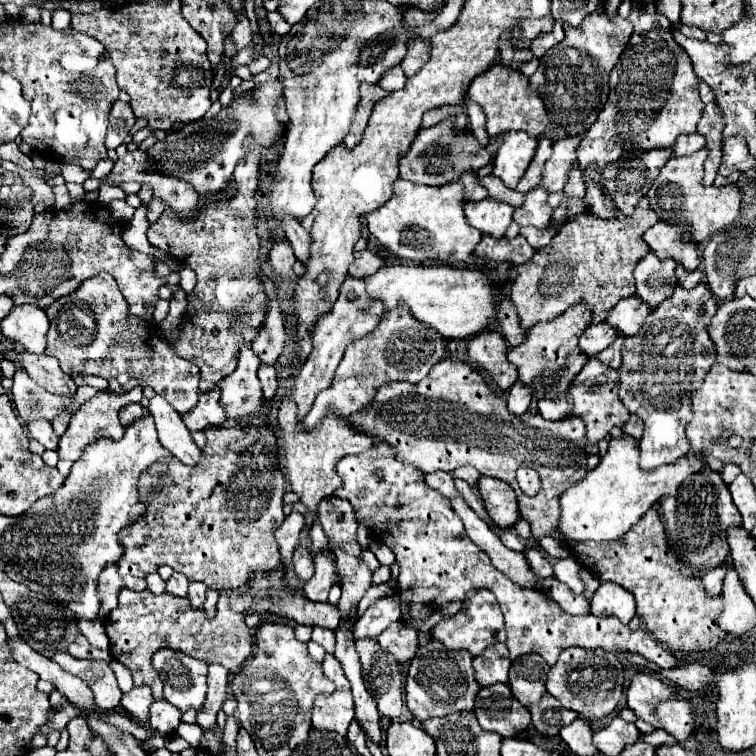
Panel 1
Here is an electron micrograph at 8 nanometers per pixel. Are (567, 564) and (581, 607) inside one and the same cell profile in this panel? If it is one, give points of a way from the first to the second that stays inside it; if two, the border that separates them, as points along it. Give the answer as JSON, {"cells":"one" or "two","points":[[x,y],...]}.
{"cells":"two","points":[[553,577],[559,580],[561,584],[567,586],[567,588],[571,590],[571,593],[573,593],[573,595],[575,595],[576,597],[585,597]]}

